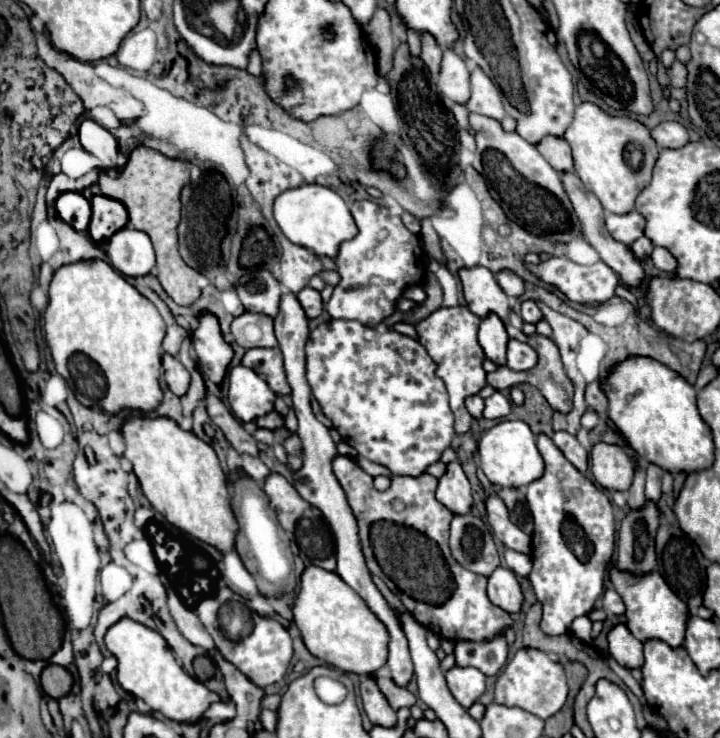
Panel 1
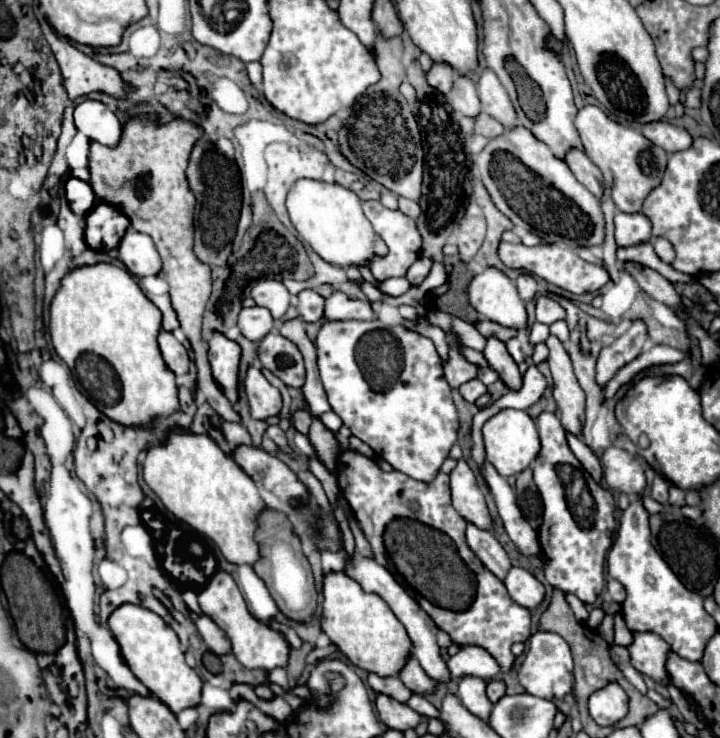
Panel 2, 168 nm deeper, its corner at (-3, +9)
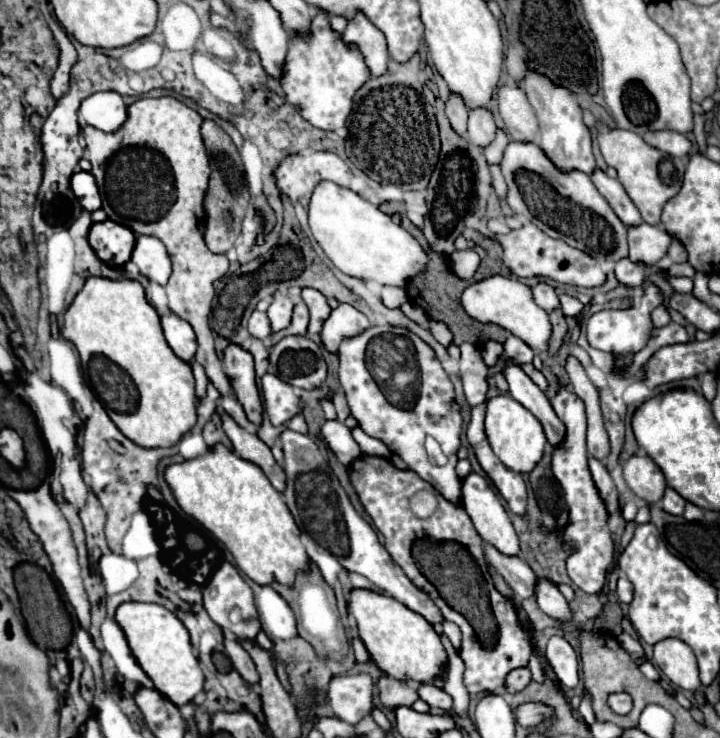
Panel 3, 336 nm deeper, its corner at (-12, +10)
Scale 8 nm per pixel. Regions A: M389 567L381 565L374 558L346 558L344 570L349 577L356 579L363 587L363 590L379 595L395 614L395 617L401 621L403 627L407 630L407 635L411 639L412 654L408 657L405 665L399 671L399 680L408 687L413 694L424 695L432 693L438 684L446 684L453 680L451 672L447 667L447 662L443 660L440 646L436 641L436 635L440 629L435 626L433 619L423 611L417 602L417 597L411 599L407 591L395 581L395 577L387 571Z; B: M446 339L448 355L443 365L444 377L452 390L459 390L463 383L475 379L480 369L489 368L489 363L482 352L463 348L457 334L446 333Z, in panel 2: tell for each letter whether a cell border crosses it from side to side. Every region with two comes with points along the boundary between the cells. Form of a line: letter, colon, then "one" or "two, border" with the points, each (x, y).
A: two, border (413, 654), (422, 670), (437, 684)
B: two, border (463, 348), (460, 352), (470, 362), (473, 362), (480, 368)

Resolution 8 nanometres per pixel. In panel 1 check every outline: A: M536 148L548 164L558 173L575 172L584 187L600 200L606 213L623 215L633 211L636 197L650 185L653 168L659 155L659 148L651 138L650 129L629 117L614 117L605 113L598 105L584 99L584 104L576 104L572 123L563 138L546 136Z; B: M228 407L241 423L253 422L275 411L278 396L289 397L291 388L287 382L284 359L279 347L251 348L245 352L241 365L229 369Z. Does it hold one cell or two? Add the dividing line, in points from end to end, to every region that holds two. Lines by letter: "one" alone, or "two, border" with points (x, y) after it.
A: two, border (562, 138), (570, 147), (573, 169), (575, 171)
B: two, border (241, 365), (243, 364), (253, 370), (278, 395)

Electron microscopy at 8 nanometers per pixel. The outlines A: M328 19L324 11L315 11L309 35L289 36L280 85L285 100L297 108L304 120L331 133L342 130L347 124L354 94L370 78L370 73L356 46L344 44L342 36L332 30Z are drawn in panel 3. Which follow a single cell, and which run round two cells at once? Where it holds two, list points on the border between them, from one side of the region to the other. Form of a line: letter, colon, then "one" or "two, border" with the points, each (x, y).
A: one

